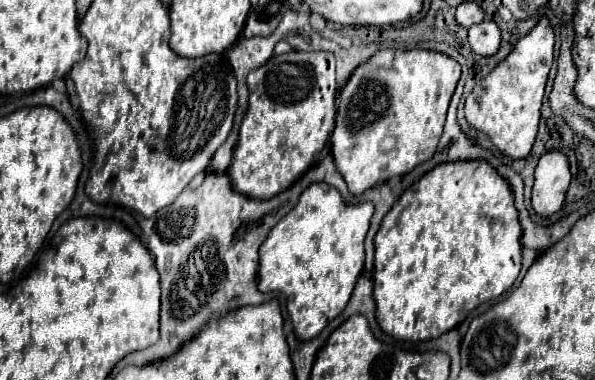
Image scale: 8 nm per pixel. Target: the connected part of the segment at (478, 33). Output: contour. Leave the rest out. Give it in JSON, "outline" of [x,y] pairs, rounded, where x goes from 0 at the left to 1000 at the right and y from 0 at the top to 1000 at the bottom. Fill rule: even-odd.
{"outline":[[[813,50],[787,76],[787,113],[803,145],[830,145],[840,124],[840,76],[827,50]]]}

